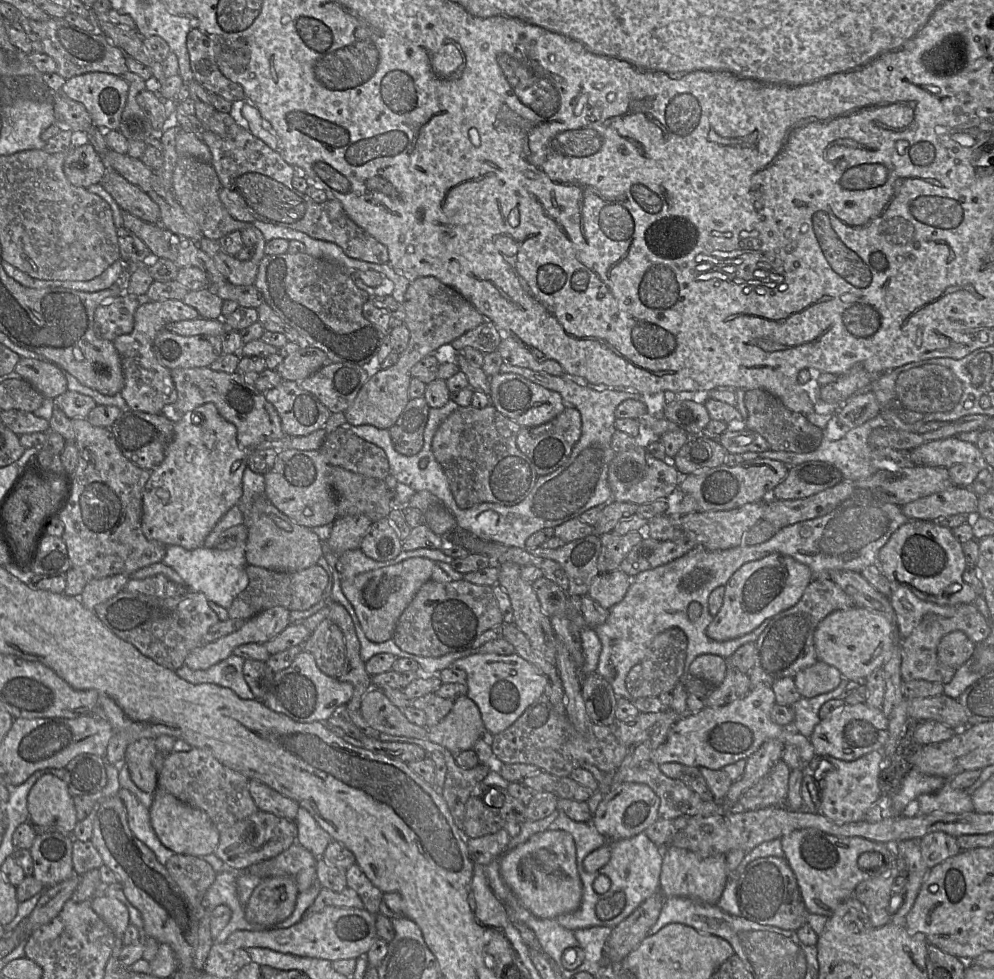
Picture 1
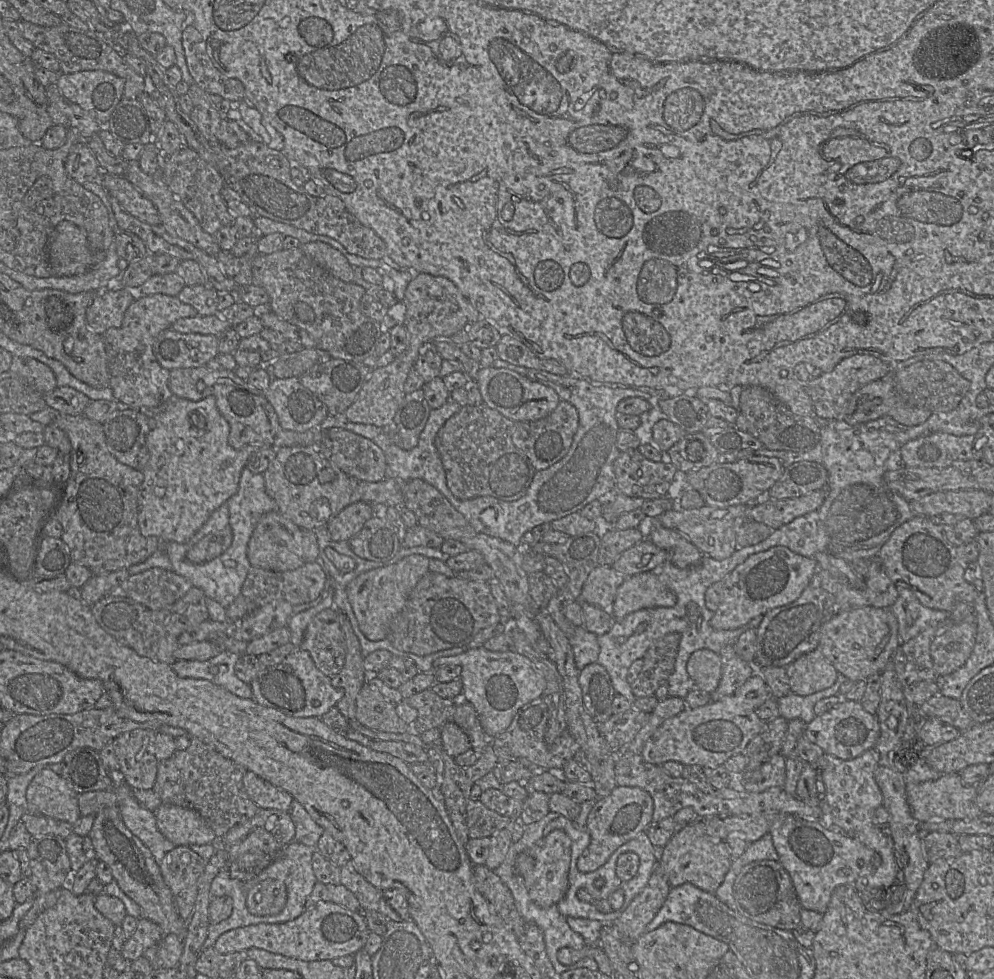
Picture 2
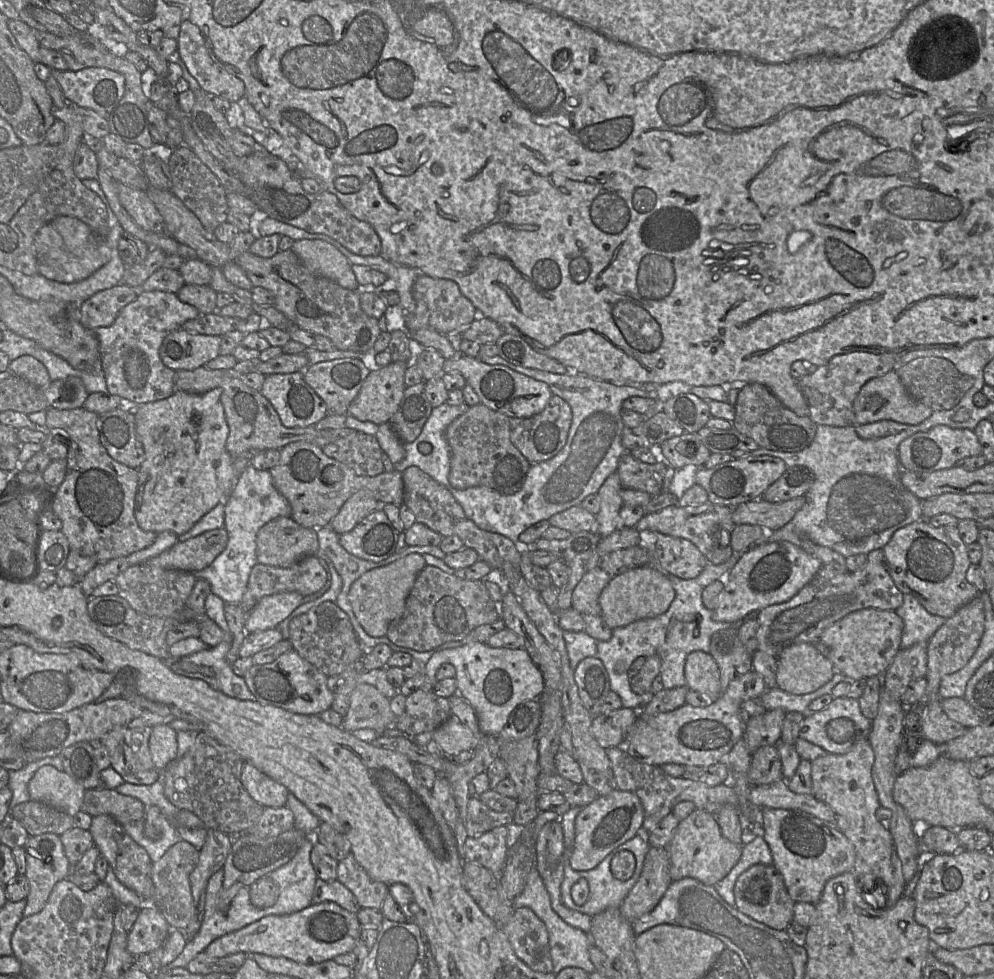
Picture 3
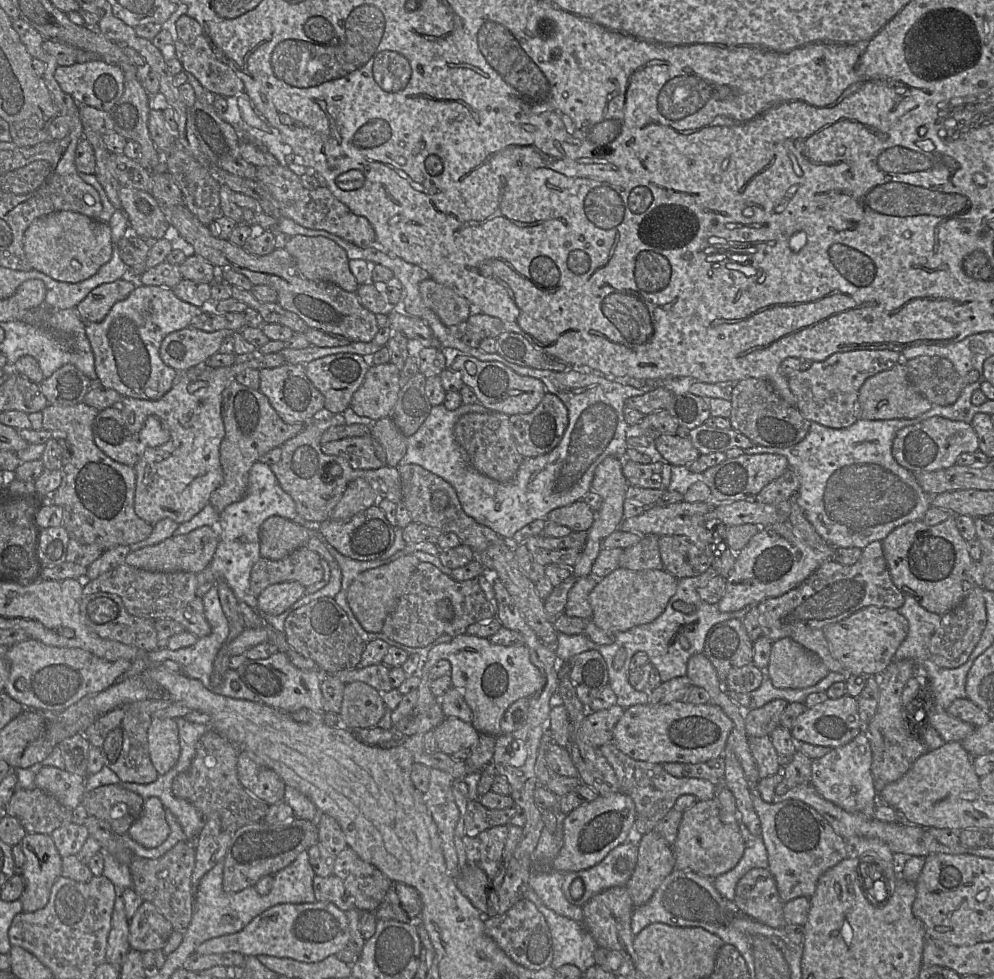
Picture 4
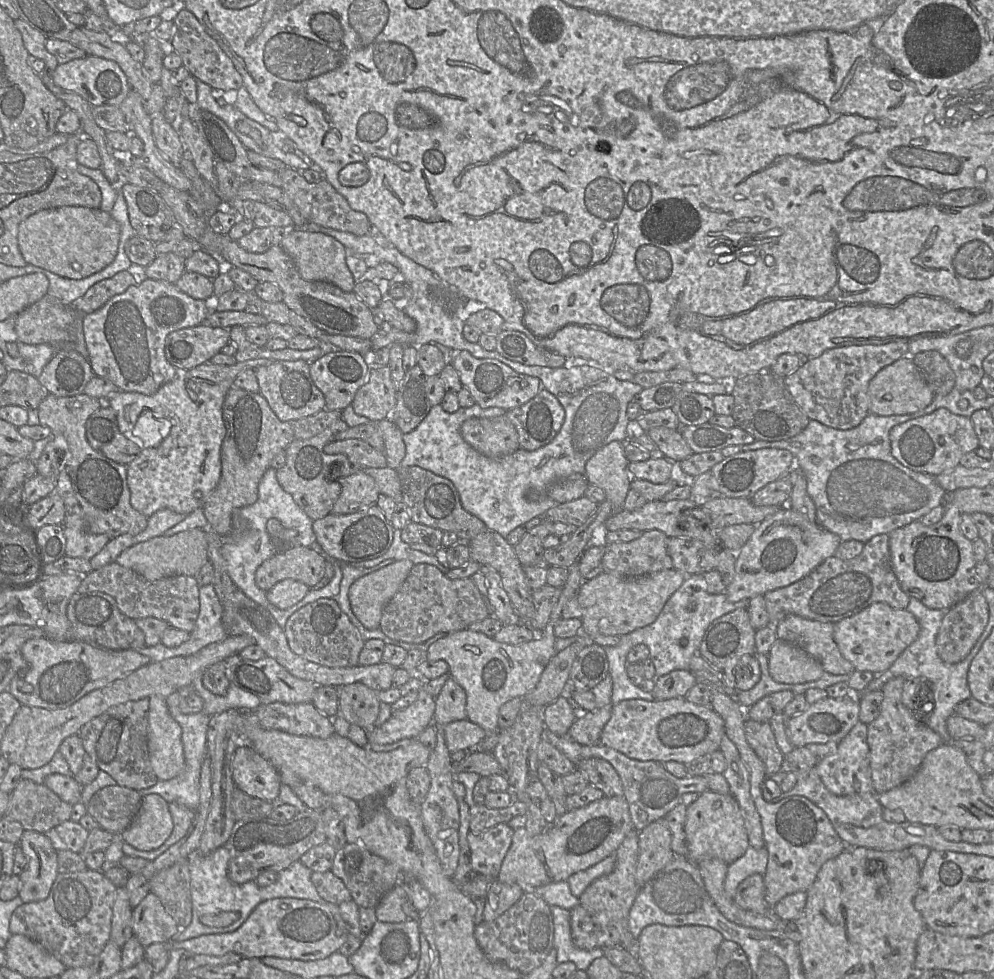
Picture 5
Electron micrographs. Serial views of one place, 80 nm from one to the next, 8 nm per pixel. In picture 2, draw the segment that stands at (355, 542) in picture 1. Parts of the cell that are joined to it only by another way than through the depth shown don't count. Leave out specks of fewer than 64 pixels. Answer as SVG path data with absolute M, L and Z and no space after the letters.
M358 501L345 507L327 527L334 541L349 541L375 514L373 505Z

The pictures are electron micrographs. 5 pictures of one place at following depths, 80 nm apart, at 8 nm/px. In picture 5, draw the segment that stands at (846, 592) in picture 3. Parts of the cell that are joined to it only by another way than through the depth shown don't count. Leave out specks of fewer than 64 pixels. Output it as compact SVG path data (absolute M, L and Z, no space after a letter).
M886 534L871 538L864 544L861 554L853 559L841 560L831 556L801 580L764 594L769 625L774 629L789 614L822 623L837 623L878 602L895 609L906 609L909 598L892 569Z

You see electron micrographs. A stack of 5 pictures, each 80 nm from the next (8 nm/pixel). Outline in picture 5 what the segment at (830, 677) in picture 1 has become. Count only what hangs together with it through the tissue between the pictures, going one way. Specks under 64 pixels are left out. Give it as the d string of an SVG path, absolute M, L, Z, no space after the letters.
M777 639L768 654L771 678L783 684L803 684L818 680L824 670L820 662L802 648Z

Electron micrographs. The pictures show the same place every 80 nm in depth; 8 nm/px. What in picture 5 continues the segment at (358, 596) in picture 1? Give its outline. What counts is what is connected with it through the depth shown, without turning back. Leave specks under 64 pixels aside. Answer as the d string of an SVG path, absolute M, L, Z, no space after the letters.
M410 560L391 563L358 579L350 588L354 614L369 630L380 628L383 610L400 589L415 564Z

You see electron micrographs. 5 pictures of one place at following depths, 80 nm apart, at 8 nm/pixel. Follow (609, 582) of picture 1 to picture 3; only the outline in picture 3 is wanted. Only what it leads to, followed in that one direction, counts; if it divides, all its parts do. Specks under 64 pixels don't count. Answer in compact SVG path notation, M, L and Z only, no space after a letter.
M599 566L587 571L573 591L572 608L582 615L601 615L599 597L611 579Z

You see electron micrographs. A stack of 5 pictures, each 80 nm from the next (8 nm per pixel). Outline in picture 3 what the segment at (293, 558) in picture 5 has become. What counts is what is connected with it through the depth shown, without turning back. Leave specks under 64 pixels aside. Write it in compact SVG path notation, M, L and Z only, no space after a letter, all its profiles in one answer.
M315 555L306 556L289 567L257 563L253 566L239 606L249 612L264 596L281 592L298 592L303 596L320 590L326 571Z

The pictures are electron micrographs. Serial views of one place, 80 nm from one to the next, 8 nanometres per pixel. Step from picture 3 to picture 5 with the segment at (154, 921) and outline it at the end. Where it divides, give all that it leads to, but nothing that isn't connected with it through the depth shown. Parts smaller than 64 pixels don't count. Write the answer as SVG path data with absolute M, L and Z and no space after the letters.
M152 892L133 909L132 933L145 948L174 939L179 930L174 919Z

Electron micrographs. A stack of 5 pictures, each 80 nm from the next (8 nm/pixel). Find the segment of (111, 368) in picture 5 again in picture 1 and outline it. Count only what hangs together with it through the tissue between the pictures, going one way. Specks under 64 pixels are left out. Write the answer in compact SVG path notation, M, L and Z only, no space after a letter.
M138 296L138 298L142 299L142 303L135 312L132 332L120 335L113 340L113 345L120 357L124 377L124 385L120 394L132 410L150 414L166 414L173 407L178 396L171 370L163 366L155 356L154 339L167 324L196 319L200 315L194 307L181 300L151 301L146 296Z

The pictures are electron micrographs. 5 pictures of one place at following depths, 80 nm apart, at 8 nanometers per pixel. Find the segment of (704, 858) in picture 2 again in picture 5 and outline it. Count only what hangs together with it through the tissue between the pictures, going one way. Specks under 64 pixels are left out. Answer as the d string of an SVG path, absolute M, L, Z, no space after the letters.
M709 789L699 794L687 807L684 830L688 847L686 857L695 864L704 858L718 858L730 865L750 846L744 818L731 794L719 794Z

